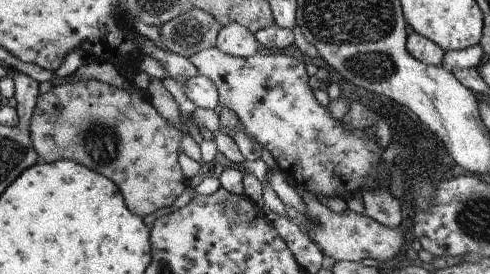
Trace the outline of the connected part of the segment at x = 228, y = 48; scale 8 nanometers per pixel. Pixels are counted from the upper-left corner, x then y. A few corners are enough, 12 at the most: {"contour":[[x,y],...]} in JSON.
{"contour":[[230,22],[218,31],[215,47],[248,58],[258,43],[246,28]]}

